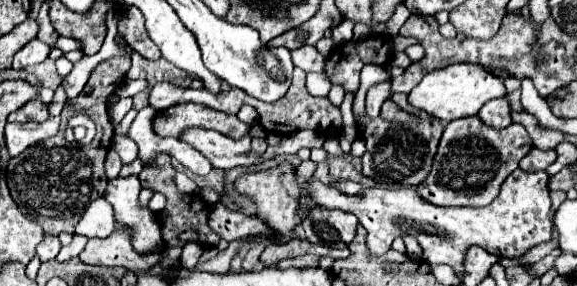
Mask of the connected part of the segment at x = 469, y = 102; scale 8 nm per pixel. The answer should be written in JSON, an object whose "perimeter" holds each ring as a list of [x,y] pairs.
{"perimeter":[[[455,63],[455,65],[447,65],[443,69],[435,69],[431,73],[427,73],[421,83],[409,93],[409,103],[417,109],[427,111],[429,115],[449,123],[453,119],[461,119],[461,117],[469,117],[469,115],[477,115],[479,109],[497,97],[507,97],[507,89],[501,77],[489,73],[485,67],[481,65],[473,65],[473,63]]]}

